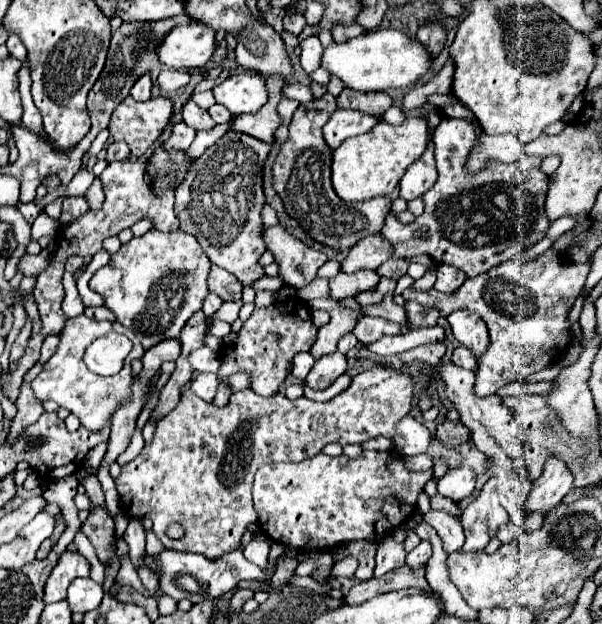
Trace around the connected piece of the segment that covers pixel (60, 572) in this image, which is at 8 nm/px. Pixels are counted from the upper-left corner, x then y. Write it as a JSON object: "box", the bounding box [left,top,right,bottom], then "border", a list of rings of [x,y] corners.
{"box":[44,553,90,603],"border":[[[62,553],[58,565],[52,569],[50,577],[44,585],[44,603],[56,603],[66,597],[68,585],[76,577],[88,577],[90,575],[90,563],[80,553]]]}

